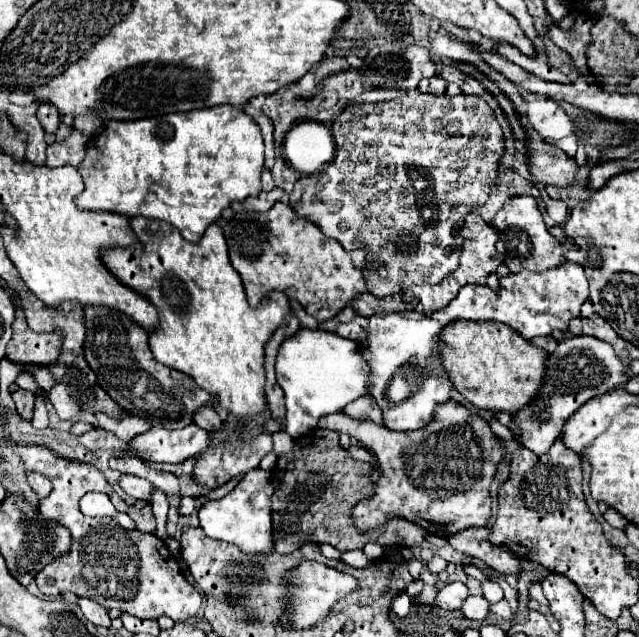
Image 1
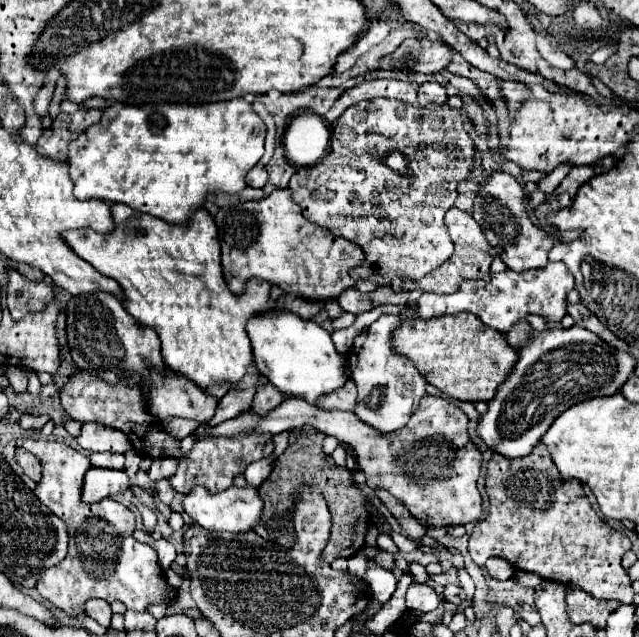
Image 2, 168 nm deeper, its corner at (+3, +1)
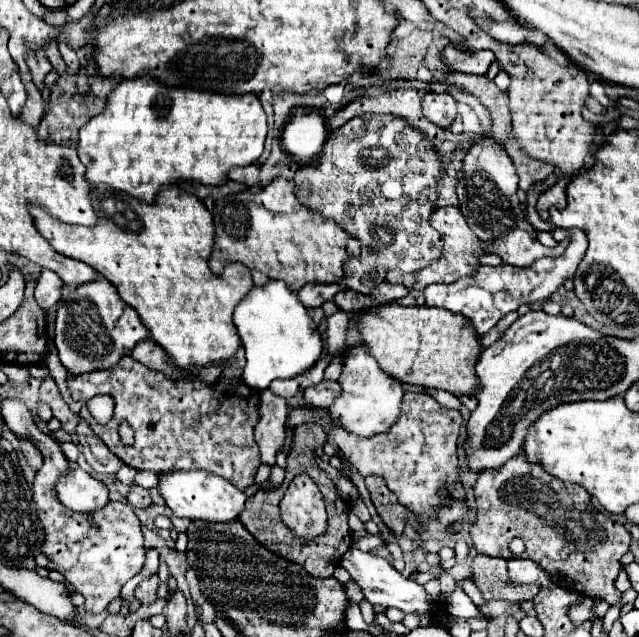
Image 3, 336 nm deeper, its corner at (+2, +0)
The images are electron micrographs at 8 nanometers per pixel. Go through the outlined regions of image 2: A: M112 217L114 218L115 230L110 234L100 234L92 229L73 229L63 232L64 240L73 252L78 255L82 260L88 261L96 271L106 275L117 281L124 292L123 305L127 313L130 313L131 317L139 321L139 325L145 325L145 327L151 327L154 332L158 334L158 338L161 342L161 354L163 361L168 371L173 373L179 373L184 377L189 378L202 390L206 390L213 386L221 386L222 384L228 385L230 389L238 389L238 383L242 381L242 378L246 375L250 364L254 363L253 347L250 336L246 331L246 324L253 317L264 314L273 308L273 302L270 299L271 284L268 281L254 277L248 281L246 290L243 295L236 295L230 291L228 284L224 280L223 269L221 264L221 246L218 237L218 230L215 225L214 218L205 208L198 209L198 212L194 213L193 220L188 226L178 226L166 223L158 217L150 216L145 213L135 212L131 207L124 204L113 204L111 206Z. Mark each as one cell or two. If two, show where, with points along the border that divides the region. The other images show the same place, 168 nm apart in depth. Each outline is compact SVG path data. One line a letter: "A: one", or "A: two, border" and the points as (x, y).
A: one

